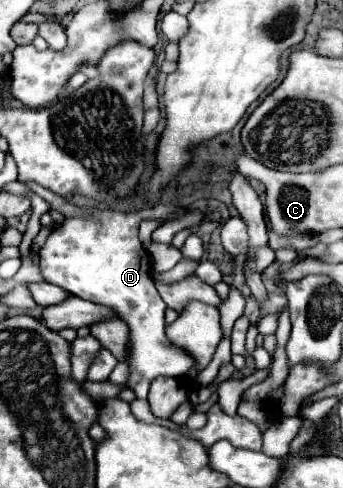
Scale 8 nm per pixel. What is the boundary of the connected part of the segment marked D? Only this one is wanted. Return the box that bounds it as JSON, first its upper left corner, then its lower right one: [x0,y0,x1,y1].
[41,204,193,400]

